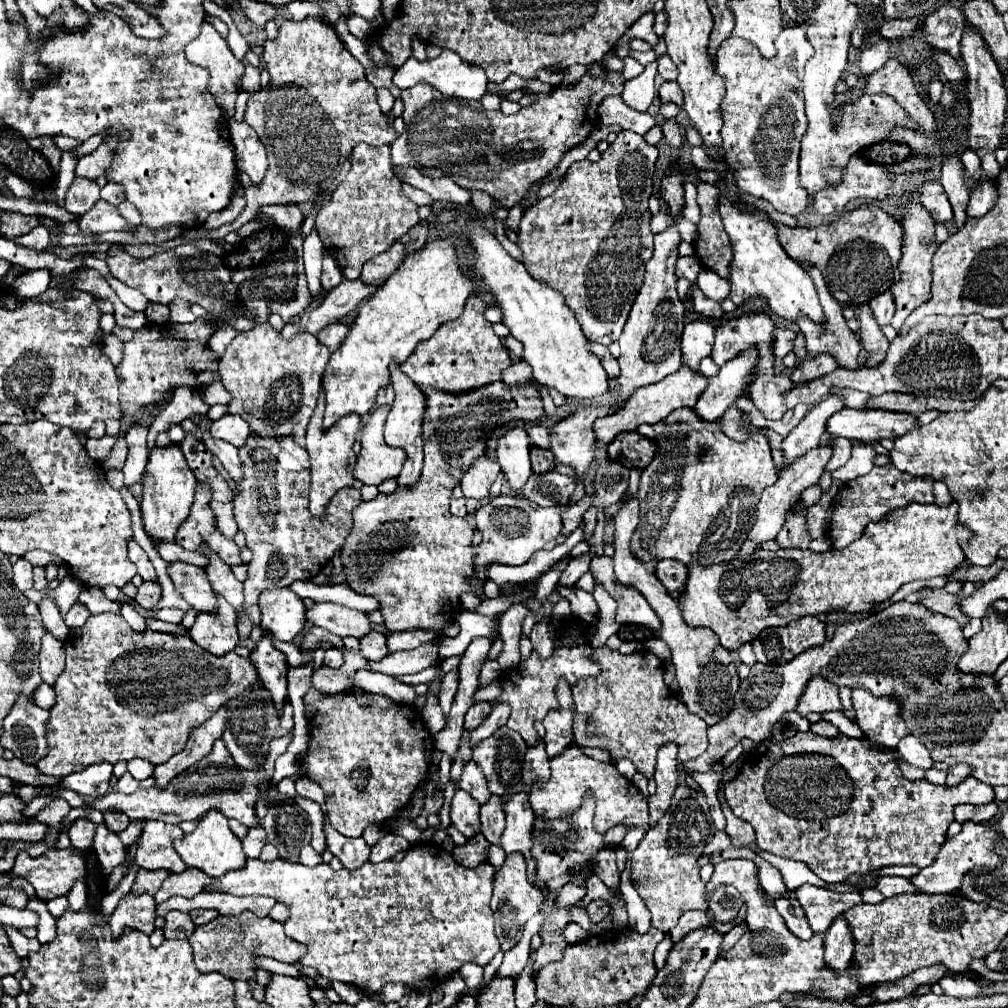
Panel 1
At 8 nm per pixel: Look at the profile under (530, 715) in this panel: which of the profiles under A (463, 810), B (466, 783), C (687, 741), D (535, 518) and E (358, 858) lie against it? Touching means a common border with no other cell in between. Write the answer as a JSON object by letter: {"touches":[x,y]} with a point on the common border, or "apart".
{"A":"apart","B":"apart","C":{"touches":[590,675]},"D":"apart","E":"apart"}

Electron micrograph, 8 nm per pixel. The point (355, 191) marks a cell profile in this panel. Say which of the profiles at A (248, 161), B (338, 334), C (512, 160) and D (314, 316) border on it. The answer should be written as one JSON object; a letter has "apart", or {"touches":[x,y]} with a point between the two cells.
{"A":"apart","B":"apart","C":{"touches":[390,157]},"D":{"touches":[351,278]}}

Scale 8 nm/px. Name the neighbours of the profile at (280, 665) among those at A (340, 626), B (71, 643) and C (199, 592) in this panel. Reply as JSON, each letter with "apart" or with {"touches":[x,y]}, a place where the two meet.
{"A":"apart","B":{"touches":[254,668]},"C":"apart"}

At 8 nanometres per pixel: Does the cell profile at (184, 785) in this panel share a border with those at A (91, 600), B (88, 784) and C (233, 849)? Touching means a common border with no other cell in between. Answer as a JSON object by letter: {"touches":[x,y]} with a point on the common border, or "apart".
{"A":"apart","B":{"touches":[102,795]},"C":{"touches":[217,809]}}

